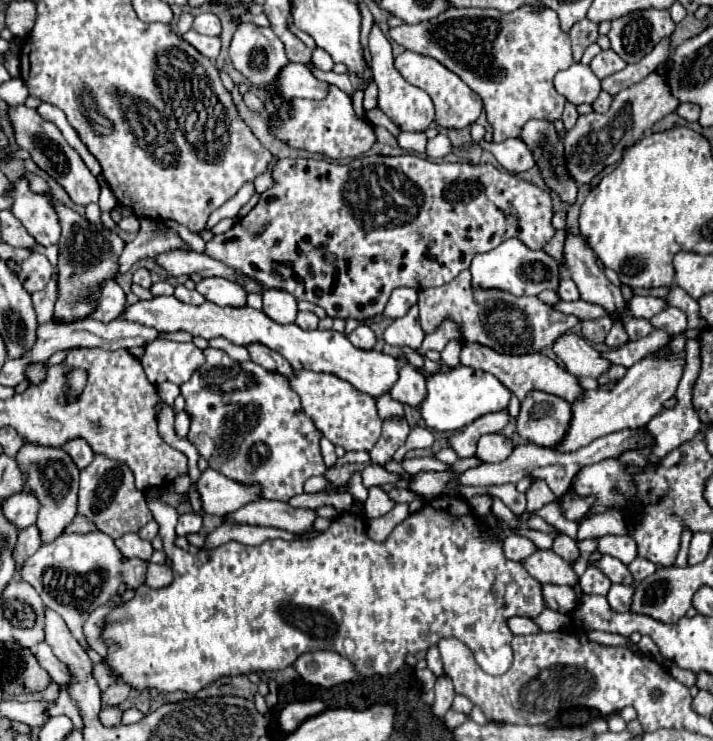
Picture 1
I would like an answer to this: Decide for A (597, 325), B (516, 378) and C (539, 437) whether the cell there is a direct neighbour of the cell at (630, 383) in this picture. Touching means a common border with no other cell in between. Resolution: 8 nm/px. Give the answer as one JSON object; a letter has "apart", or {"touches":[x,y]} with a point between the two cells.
{"A":"apart","B":{"touches":[577,398]},"C":{"touches":[566,428]}}

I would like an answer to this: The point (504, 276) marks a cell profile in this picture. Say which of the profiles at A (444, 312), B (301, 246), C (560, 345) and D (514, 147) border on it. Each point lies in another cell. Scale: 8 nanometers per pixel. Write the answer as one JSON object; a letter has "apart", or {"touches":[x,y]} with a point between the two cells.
{"A":{"touches":[497,288]},"B":{"touches":[501,243]},"C":"apart","D":"apart"}

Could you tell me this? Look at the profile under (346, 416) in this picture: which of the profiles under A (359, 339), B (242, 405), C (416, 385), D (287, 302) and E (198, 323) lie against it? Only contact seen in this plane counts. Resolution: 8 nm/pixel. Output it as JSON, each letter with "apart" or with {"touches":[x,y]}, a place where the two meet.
{"A":"apart","B":{"touches":[304,410]},"C":"apart","D":"apart","E":{"touches":[340,379]}}

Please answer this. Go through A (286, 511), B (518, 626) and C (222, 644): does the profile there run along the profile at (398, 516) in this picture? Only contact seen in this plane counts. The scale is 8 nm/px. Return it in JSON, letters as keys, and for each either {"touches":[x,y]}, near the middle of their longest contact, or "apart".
{"A":"apart","B":"apart","C":{"touches":[388,536]}}

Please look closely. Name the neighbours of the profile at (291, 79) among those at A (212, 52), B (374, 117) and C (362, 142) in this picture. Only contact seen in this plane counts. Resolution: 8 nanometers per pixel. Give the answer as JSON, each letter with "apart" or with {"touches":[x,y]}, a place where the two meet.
{"A":"apart","B":"apart","C":{"touches":[313,99]}}

